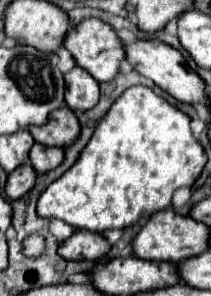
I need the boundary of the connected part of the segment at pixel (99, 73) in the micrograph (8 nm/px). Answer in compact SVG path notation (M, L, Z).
M94 17L82 19L78 25L70 27L70 31L64 37L64 47L70 51L76 65L82 67L84 71L88 71L100 83L114 79L118 75L120 61L124 61L124 45L118 39L118 35L114 33L114 29L108 23L94 19Z

